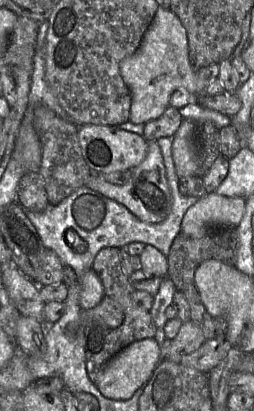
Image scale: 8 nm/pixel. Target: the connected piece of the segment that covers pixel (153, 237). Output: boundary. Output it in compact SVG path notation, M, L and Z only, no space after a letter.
M173 136L155 140L159 145L166 170L166 178L172 195L172 207L167 218L160 223L146 223L139 220L127 207L101 193L85 186L74 191L57 205L48 205L42 211L26 211L26 216L34 225L42 244L54 251L63 265L70 266L78 279L92 267L97 253L105 247L125 247L131 242L152 245L166 257L175 237L181 231L181 223L187 210L197 202L198 197L182 195L179 178L172 157Z

